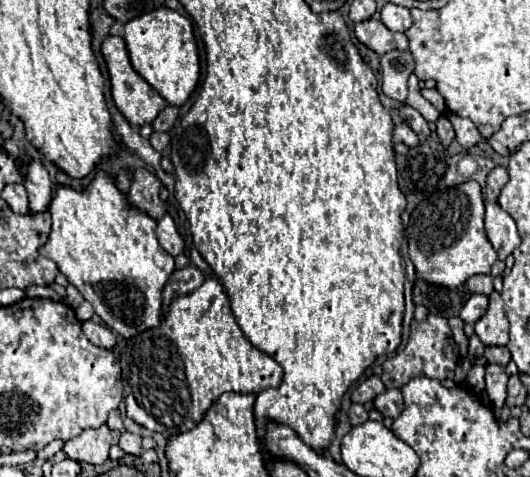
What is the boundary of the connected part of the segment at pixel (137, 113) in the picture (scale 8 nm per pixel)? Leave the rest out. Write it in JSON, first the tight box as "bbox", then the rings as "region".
{"bbox":[102,35,166,125],"region":[[[108,35],[102,43],[102,57],[106,61],[106,67],[108,67],[108,73],[110,73],[110,91],[112,91],[112,99],[114,99],[114,105],[118,107],[118,111],[126,117],[126,121],[130,125],[144,125],[144,123],[152,123],[154,117],[166,107],[166,101],[134,71],[132,63],[130,63],[130,57],[128,57],[128,49],[126,49],[126,41],[122,37],[114,37],[114,35]]]}

